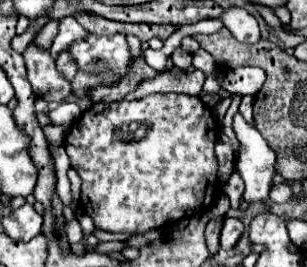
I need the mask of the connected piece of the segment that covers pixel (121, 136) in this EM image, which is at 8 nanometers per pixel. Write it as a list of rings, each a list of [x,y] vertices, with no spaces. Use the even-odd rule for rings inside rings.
[[[149,94],[137,102],[111,102],[93,104],[71,126],[65,140],[65,150],[71,166],[83,180],[81,206],[93,218],[95,226],[107,232],[139,234],[153,228],[175,224],[183,218],[197,214],[201,208],[209,210],[219,196],[217,158],[213,154],[219,138],[219,124],[197,96],[185,94]]]

